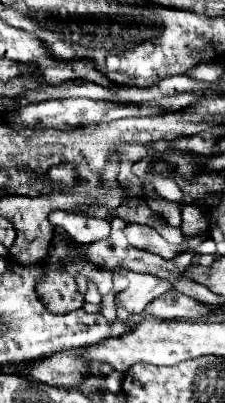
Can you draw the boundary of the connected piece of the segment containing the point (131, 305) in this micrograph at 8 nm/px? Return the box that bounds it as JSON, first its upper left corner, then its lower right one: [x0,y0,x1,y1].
[115,273,171,315]

